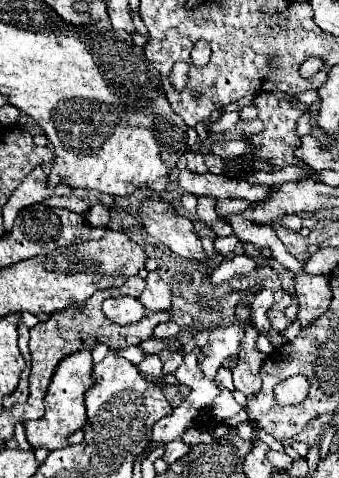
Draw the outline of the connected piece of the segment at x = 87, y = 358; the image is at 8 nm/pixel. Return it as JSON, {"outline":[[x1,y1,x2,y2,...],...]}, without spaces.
{"outline":[[76,351,62,359,52,375,52,383,44,397,46,413,38,421,26,421,26,437,32,447,46,447,50,451,66,447,66,437,86,423,86,409,84,409,84,393,94,387,94,365,92,365,92,353,90,351]]}

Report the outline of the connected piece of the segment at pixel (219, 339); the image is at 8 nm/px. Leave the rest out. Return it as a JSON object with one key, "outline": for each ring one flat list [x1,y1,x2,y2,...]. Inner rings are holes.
{"outline":[[234,319,232,325,214,329,210,333,208,343,202,347,202,351,198,355,198,367,202,369,202,375,208,379,214,379,214,375,216,375,218,367,222,367,224,359,228,359,240,351,242,337,244,337,244,327,238,319]]}

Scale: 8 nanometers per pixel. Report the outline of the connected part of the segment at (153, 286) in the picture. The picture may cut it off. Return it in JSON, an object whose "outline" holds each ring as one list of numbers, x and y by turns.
{"outline":[[156,271,148,273,148,277,146,277,146,289,138,295,138,301,148,311,170,309,170,287,160,279,160,275]]}

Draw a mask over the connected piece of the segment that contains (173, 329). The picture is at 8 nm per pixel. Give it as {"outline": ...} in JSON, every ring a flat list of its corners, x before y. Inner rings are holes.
{"outline":[[166,321,166,323,160,323,156,329,154,329,154,335,158,339,174,339,178,335,180,327,174,323,174,321]]}

